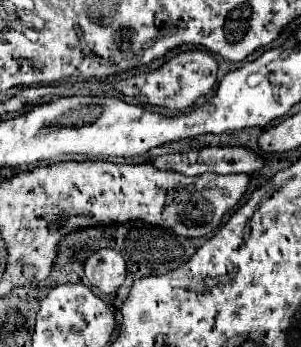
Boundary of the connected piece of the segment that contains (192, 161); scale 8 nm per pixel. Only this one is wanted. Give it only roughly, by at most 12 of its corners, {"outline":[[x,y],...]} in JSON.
{"outline":[[206,147],[150,159],[182,175],[252,173],[262,159],[242,147]]}

